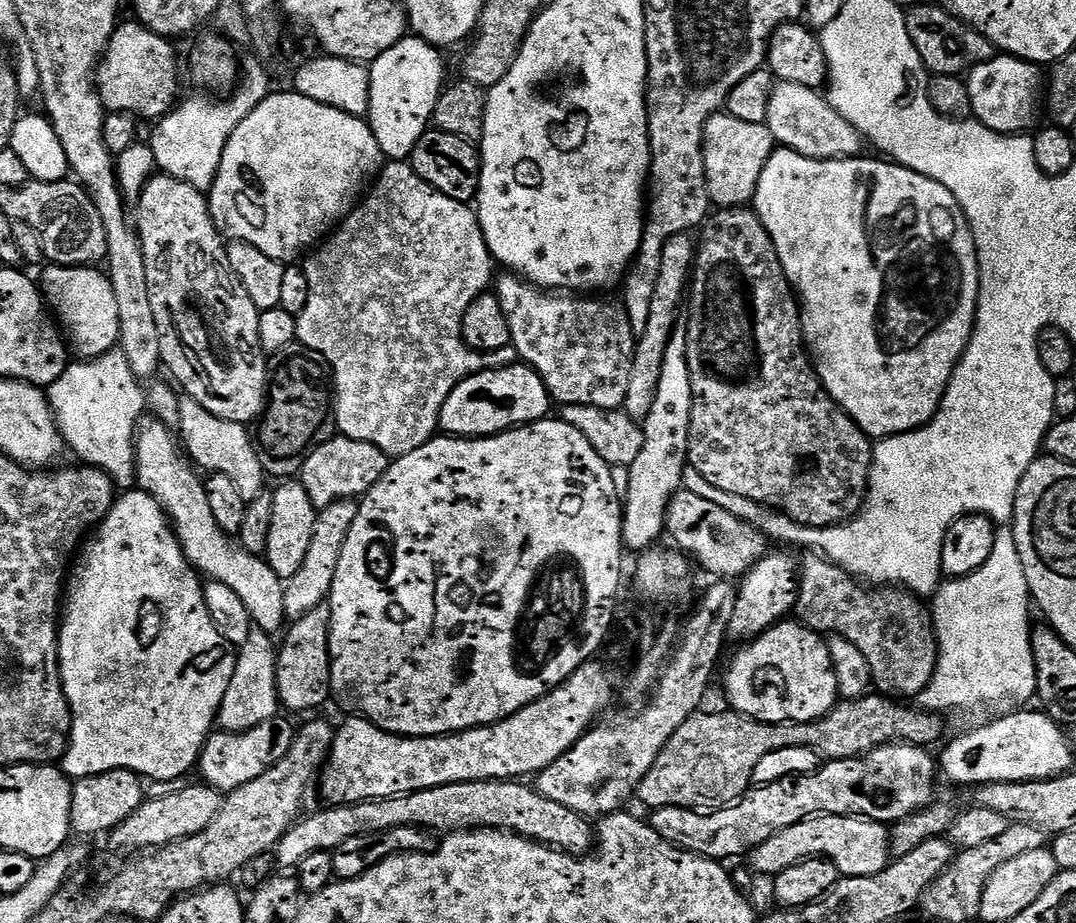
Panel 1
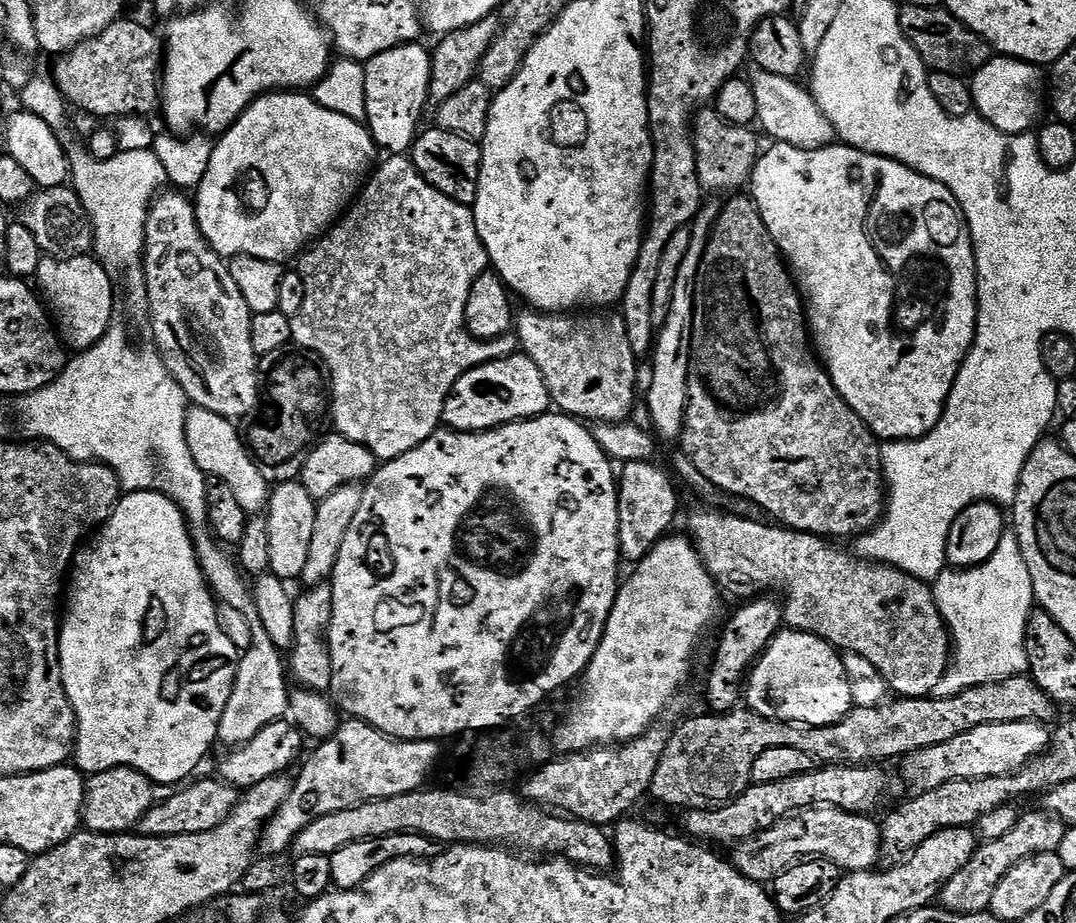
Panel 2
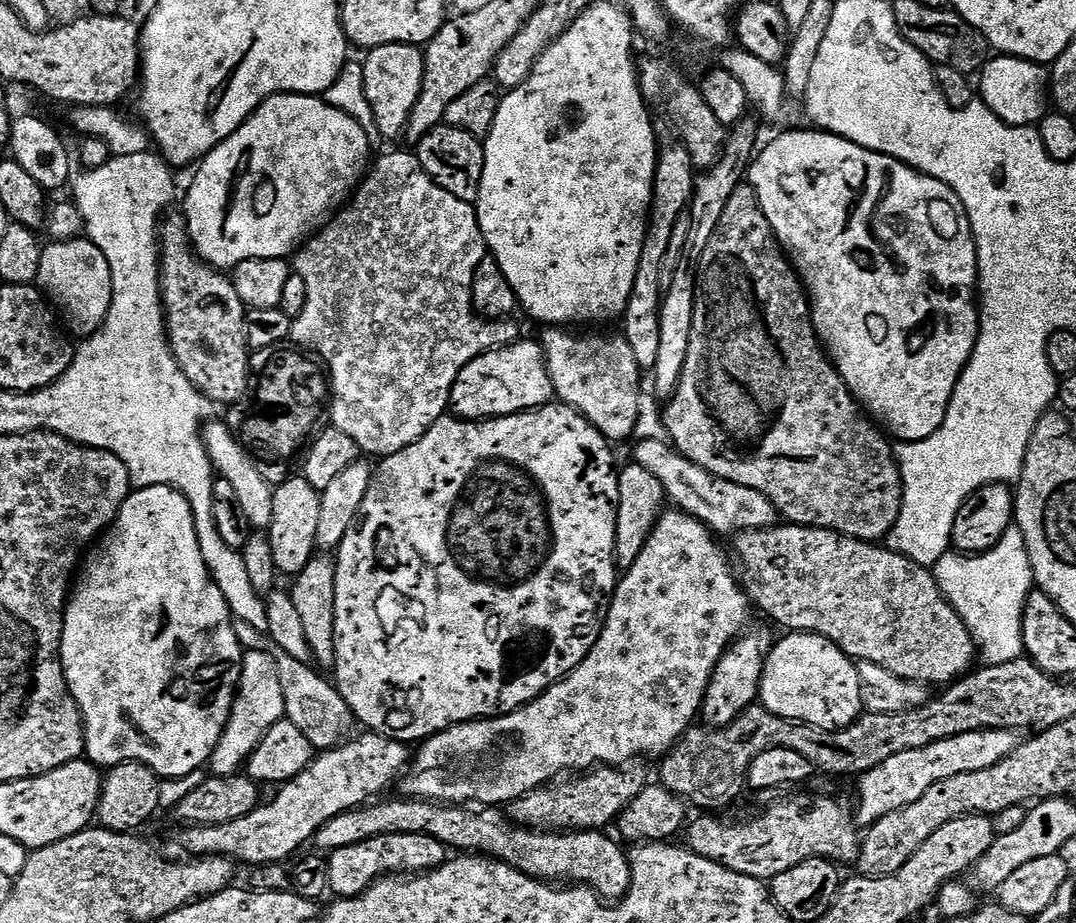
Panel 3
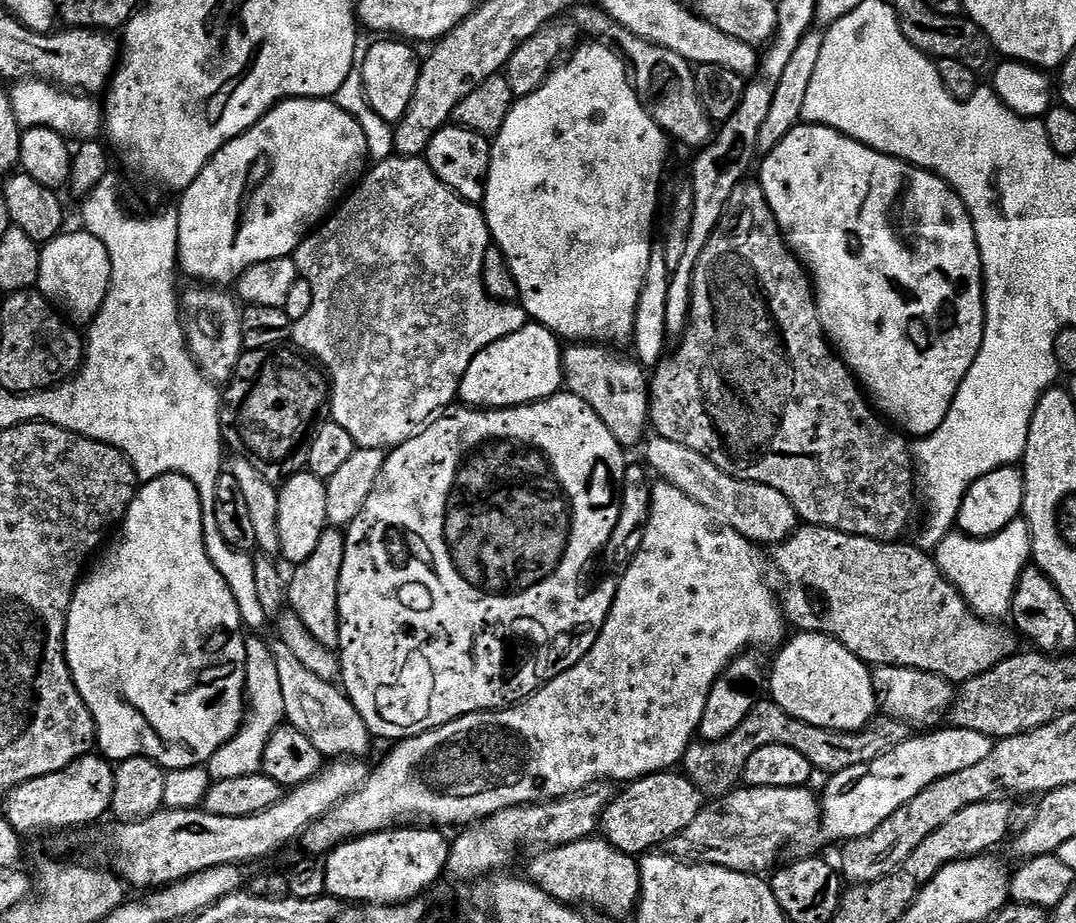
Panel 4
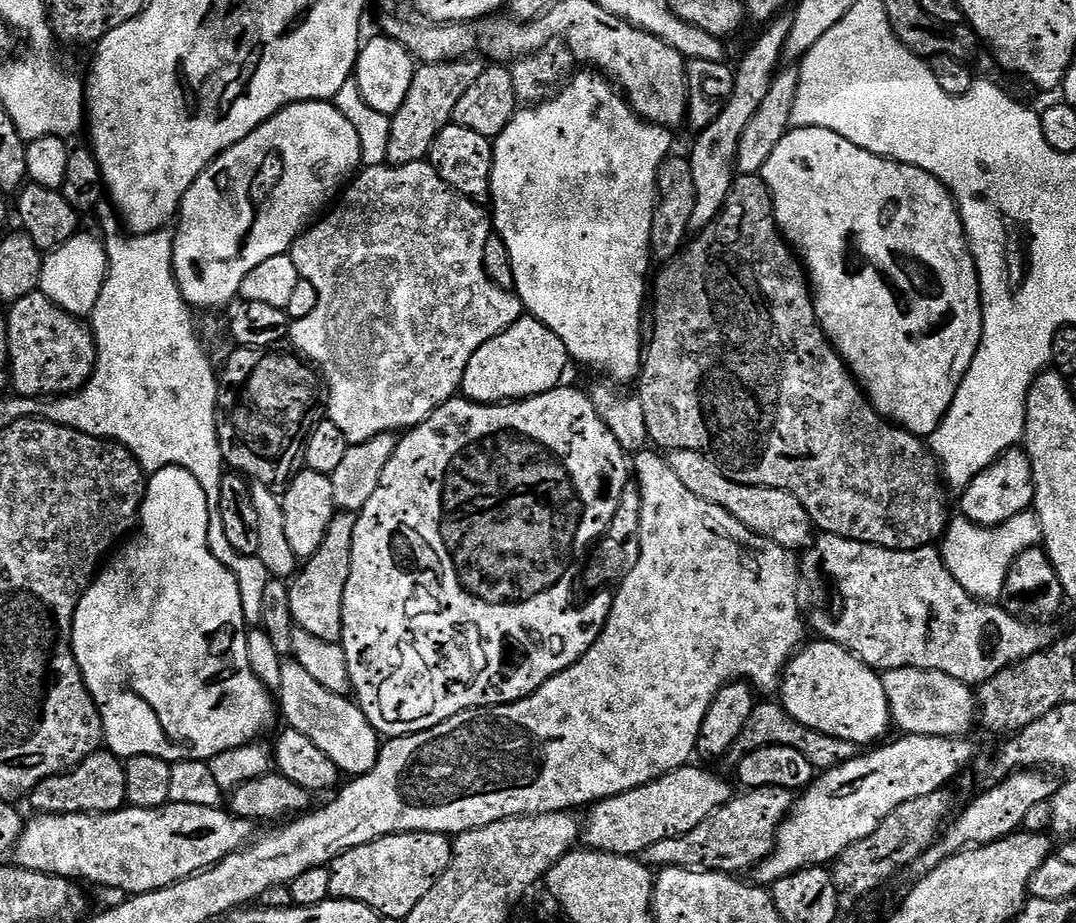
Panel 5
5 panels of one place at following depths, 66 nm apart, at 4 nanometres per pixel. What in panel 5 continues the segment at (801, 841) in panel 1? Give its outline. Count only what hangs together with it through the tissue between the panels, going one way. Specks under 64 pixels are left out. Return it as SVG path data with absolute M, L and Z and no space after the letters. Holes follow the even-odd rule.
M753 788L743 794L745 796L733 795L732 800L726 802L726 806L712 812L710 818L706 818L706 822L702 822L702 826L694 826L694 830L690 830L690 834L682 834L678 838L666 838L666 842L654 842L654 846L650 846L642 853L644 863L656 870L661 868L689 868L695 872L744 874L740 872L746 871L748 867L749 871L761 860L765 860L776 844L776 831L779 830L781 824L792 811L794 796L786 788Z

